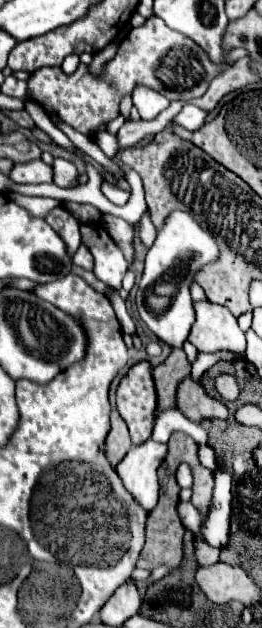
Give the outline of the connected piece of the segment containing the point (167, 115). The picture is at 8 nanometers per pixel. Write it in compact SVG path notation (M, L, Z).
M172 102L170 108L166 108L166 112L160 112L160 116L156 116L150 122L128 118L124 122L124 126L118 130L120 150L126 146L136 146L138 142L142 142L142 138L148 138L148 136L154 136L156 132L162 132L162 128L166 128L172 122L172 118L182 110L184 104L186 102Z

